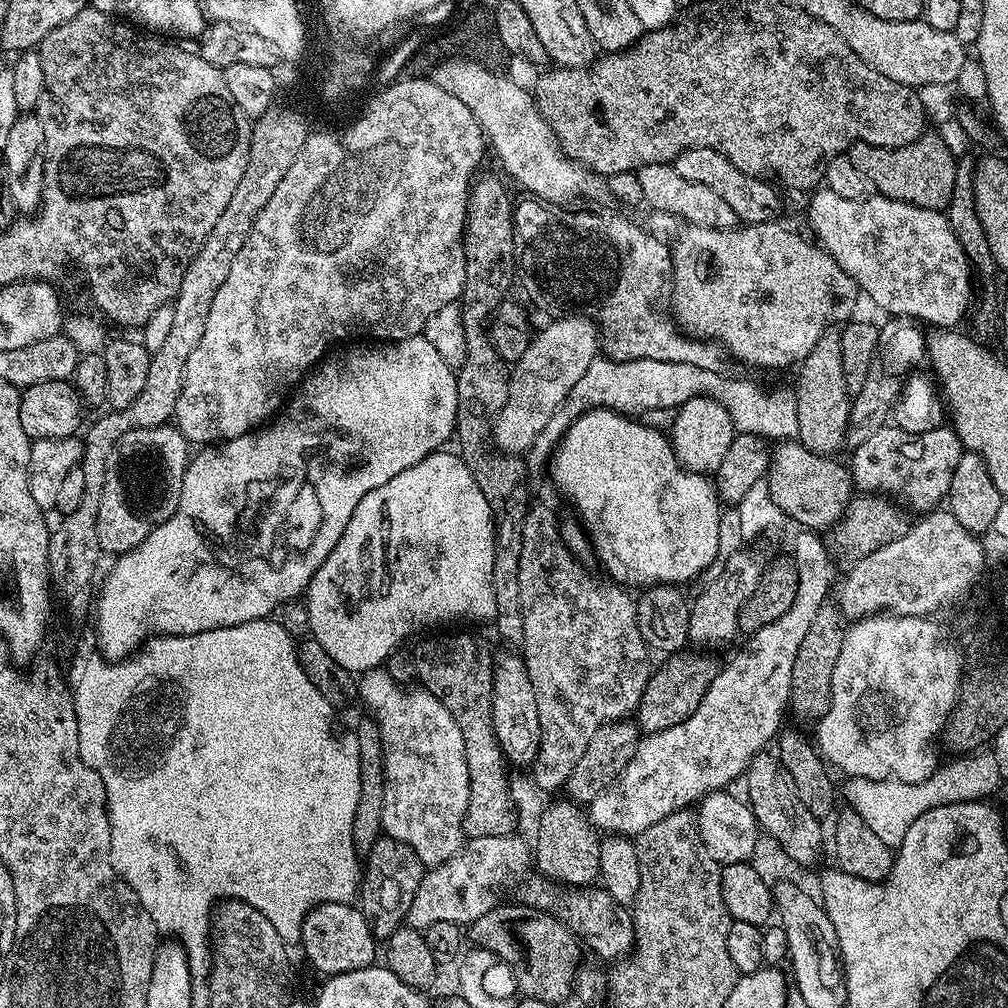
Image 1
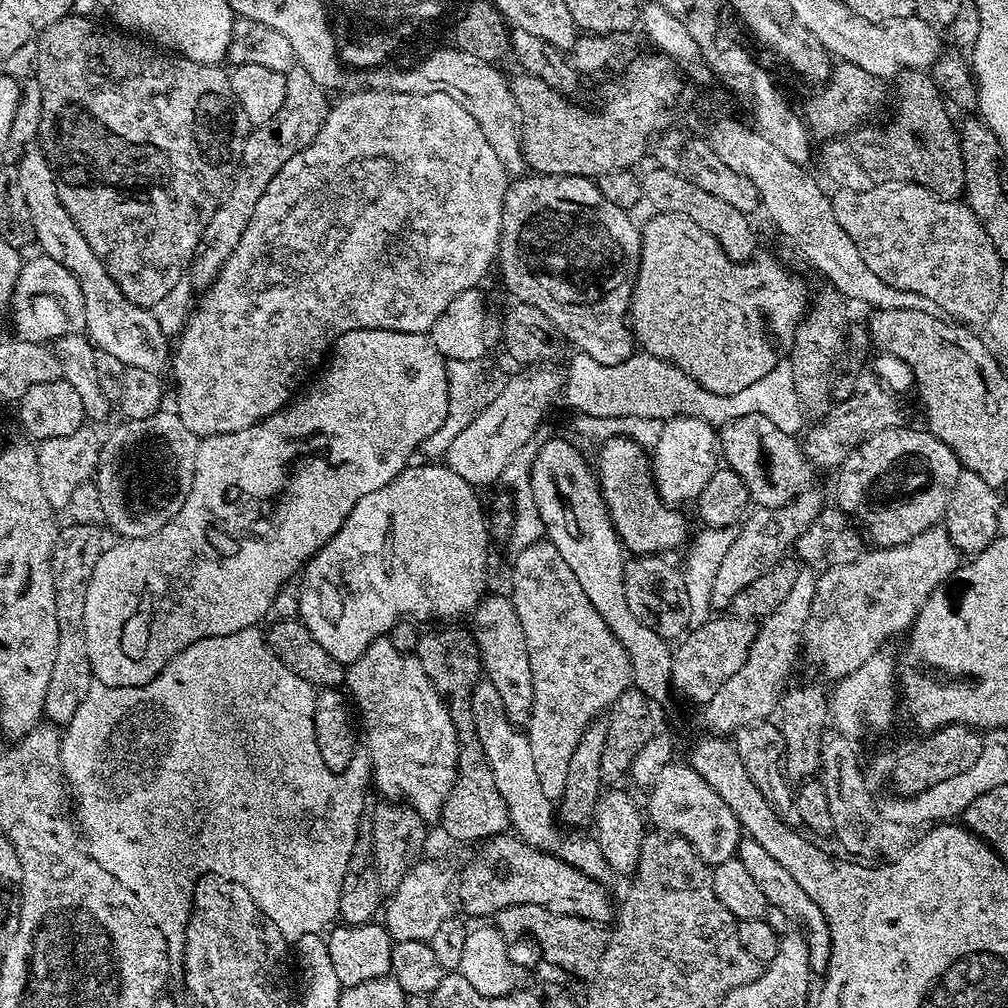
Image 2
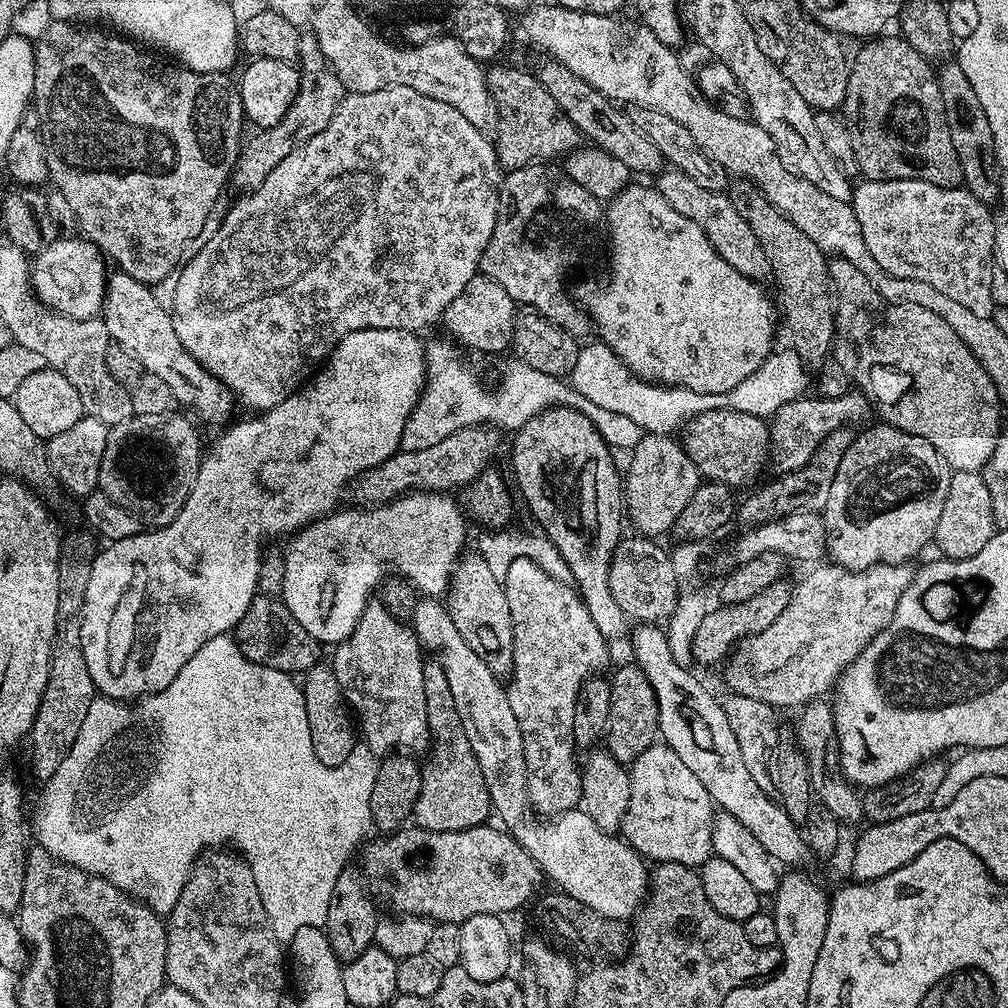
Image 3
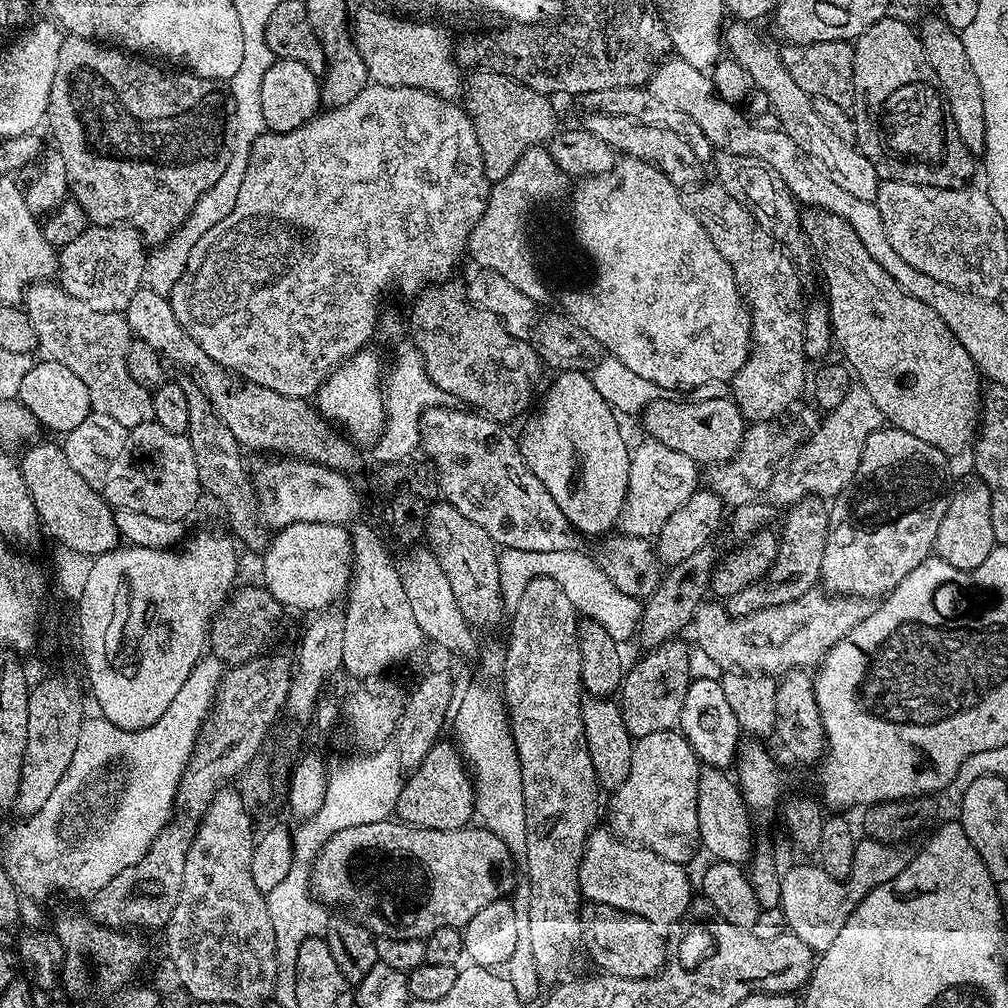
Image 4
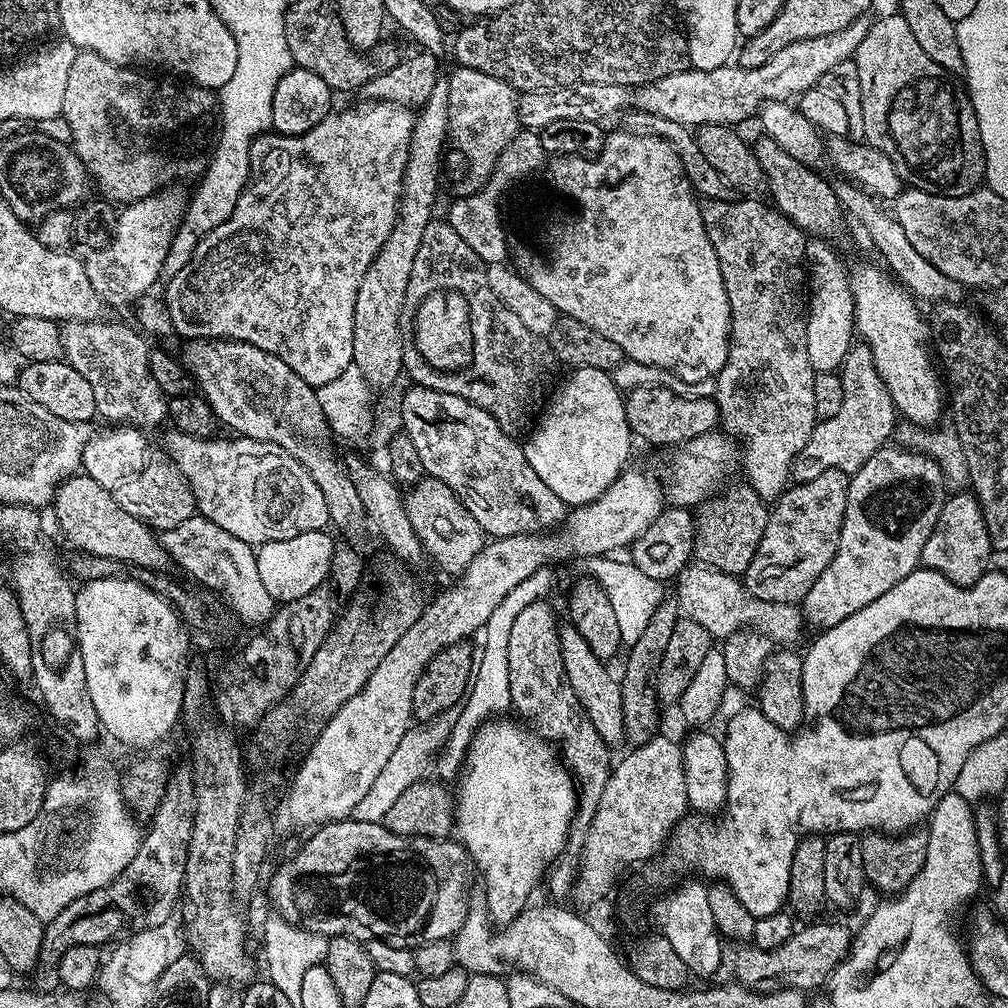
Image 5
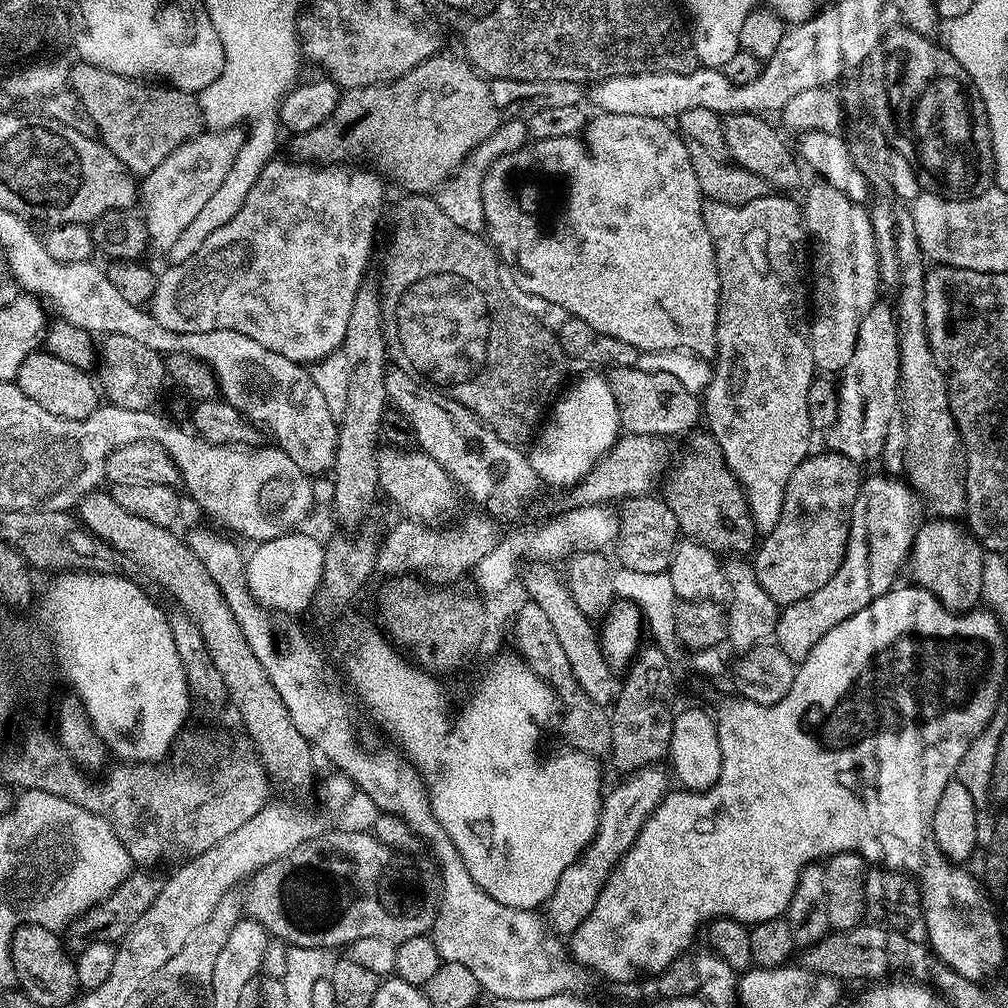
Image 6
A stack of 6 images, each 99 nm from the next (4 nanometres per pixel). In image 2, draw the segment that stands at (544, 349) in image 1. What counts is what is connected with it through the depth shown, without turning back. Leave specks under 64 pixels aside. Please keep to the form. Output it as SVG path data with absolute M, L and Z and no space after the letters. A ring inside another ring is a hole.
M551 363L533 364L519 369L517 376L512 376L504 384L504 389L500 393L493 395L485 405L484 409L473 419L472 422L452 442L446 455L446 463L450 470L454 470L460 478L466 478L473 486L480 484L492 484L501 479L506 462L510 461L518 450L533 443L536 431L540 428L540 423L544 420L544 411L551 406L562 392L562 372L556 368L551 368Z

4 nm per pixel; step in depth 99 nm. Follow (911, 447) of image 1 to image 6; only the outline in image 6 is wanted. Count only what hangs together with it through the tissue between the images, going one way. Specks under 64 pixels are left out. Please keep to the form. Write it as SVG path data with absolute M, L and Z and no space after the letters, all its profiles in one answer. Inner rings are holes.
M881 475L872 476L869 480L867 477L861 483L858 498L854 498L848 523L848 544L834 578L814 594L780 608L774 640L780 643L777 644L779 651L793 662L806 659L810 650L814 650L819 640L834 630L834 626L846 622L846 618L858 614L858 610L870 606L870 602L882 594L891 592L897 583L900 567L909 563L912 543L922 523L920 515L925 514L926 508L912 485L895 475Z

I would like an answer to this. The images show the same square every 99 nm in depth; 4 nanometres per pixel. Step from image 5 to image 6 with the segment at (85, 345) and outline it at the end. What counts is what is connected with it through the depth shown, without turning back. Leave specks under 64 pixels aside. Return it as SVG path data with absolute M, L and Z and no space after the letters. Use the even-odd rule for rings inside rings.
M123 334L104 336L98 348L98 384L106 395L107 403L117 404L126 410L146 410L155 405L160 391L166 388L165 357L161 353L141 346L134 338L126 338Z

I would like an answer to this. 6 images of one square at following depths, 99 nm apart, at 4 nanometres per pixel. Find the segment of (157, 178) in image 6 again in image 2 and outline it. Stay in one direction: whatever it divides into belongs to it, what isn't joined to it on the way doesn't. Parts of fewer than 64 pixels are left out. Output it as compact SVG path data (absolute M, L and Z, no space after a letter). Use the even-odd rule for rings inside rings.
M36 254L33 260L25 259L20 277L12 291L12 328L22 340L54 342L62 336L80 334L85 331L86 310L82 302L82 290L76 276L56 262L54 258Z

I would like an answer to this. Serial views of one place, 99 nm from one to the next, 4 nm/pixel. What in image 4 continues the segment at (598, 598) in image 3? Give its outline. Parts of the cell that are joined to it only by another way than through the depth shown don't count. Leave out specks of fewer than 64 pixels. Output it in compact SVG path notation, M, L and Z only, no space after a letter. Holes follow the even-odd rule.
M562 372L555 379L540 404L540 413L525 426L524 433L518 436L520 450L526 466L546 486L546 490L576 531L585 538L600 538L617 527L628 493L632 461L630 444L624 441L624 436L620 433L617 413L594 388L588 372Z

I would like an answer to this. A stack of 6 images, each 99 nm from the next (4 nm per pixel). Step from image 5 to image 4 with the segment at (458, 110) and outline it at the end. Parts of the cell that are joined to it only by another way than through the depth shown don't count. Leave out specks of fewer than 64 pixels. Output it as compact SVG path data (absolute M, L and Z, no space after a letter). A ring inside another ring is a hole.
M476 70L467 77L462 88L462 107L472 120L478 134L478 146L484 159L484 173L489 181L506 178L510 170L526 154L528 148L543 145L551 140L558 130L556 112L547 95L530 90L530 86L520 84L506 74L487 70Z

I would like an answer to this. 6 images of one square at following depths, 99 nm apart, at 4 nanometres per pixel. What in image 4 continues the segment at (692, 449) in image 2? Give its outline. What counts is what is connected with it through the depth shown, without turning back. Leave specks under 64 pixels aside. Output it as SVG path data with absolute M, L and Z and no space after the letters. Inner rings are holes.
M644 438L640 445L630 452L630 478L628 493L620 511L618 528L621 533L632 536L655 538L666 526L666 518L678 510L697 491L696 461L686 458L686 454L678 454L678 450L670 450L670 446L662 446L662 442Z

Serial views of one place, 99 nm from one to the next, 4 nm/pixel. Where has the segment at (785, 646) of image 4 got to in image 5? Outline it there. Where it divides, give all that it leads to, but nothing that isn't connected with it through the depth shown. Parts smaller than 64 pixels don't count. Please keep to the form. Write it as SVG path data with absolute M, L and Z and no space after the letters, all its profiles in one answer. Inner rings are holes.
M689 562L674 581L674 599L687 619L698 622L714 638L735 636L737 632L755 630L776 646L796 646L800 631L806 628L804 613L795 604L775 604L754 600L737 577L712 568L709 564Z

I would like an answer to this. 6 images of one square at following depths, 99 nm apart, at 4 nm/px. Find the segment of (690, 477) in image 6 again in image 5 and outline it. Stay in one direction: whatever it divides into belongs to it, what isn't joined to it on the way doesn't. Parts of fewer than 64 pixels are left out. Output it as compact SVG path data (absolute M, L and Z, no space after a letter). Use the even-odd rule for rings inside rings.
M741 486L730 491L720 492L695 509L696 537L692 551L699 563L739 577L750 566L758 550L758 542L762 542L762 534L766 534L770 508L752 488Z

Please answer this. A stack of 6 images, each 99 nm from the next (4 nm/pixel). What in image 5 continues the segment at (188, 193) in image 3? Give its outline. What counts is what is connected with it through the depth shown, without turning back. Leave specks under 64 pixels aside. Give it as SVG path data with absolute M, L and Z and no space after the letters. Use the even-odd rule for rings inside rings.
M77 51L74 63L70 65L66 98L62 102L62 119L70 136L72 132L70 143L76 150L77 158L84 163L95 191L97 188L116 206L153 196L187 176L199 177L212 160L220 131L220 102L213 89L191 82L163 84L140 72L143 71L110 62L102 58L102 54Z

